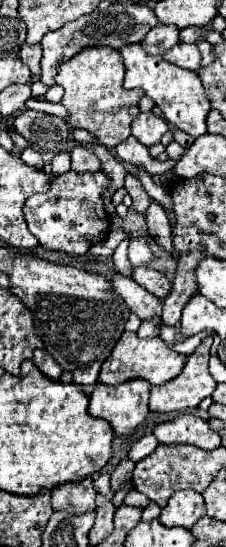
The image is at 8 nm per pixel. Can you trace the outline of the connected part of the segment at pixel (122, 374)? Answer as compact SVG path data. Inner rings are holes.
M125 331L121 335L121 339L117 341L117 345L113 347L105 365L101 367L99 381L107 383L107 385L117 385L117 383L141 377L141 379L147 379L151 385L163 385L181 373L181 369L185 367L185 361L187 361L187 357L173 351L161 337L139 339L137 333Z

